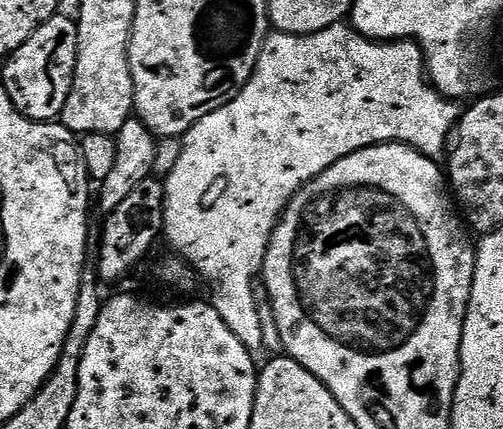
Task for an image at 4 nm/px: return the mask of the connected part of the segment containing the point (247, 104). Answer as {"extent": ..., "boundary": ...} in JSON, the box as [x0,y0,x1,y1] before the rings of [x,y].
{"extent":[164,21,463,352],"boundary":[[[344,21],[337,22],[327,30],[320,30],[314,34],[283,34],[280,32],[270,33],[266,38],[263,48],[259,52],[259,60],[255,64],[253,74],[247,80],[245,87],[227,105],[220,106],[215,112],[203,116],[189,129],[187,144],[182,145],[181,159],[171,168],[171,172],[164,175],[165,184],[165,229],[164,241],[169,241],[169,246],[174,255],[182,262],[188,264],[198,275],[201,274],[209,281],[213,289],[211,304],[223,316],[227,328],[239,336],[239,340],[248,350],[257,352],[265,342],[265,326],[261,323],[261,314],[257,311],[257,294],[253,291],[253,281],[258,281],[259,275],[265,269],[265,257],[269,241],[273,239],[273,230],[281,215],[285,213],[289,202],[301,191],[303,186],[315,176],[322,174],[331,164],[343,160],[343,156],[351,156],[368,146],[384,146],[386,142],[400,142],[411,146],[423,156],[434,160],[446,157],[449,138],[457,126],[457,122],[463,113],[460,101],[451,98],[442,98],[432,82],[429,81],[425,72],[425,54],[415,42],[375,42],[371,38],[365,38],[359,31],[354,30],[352,25]]]}

